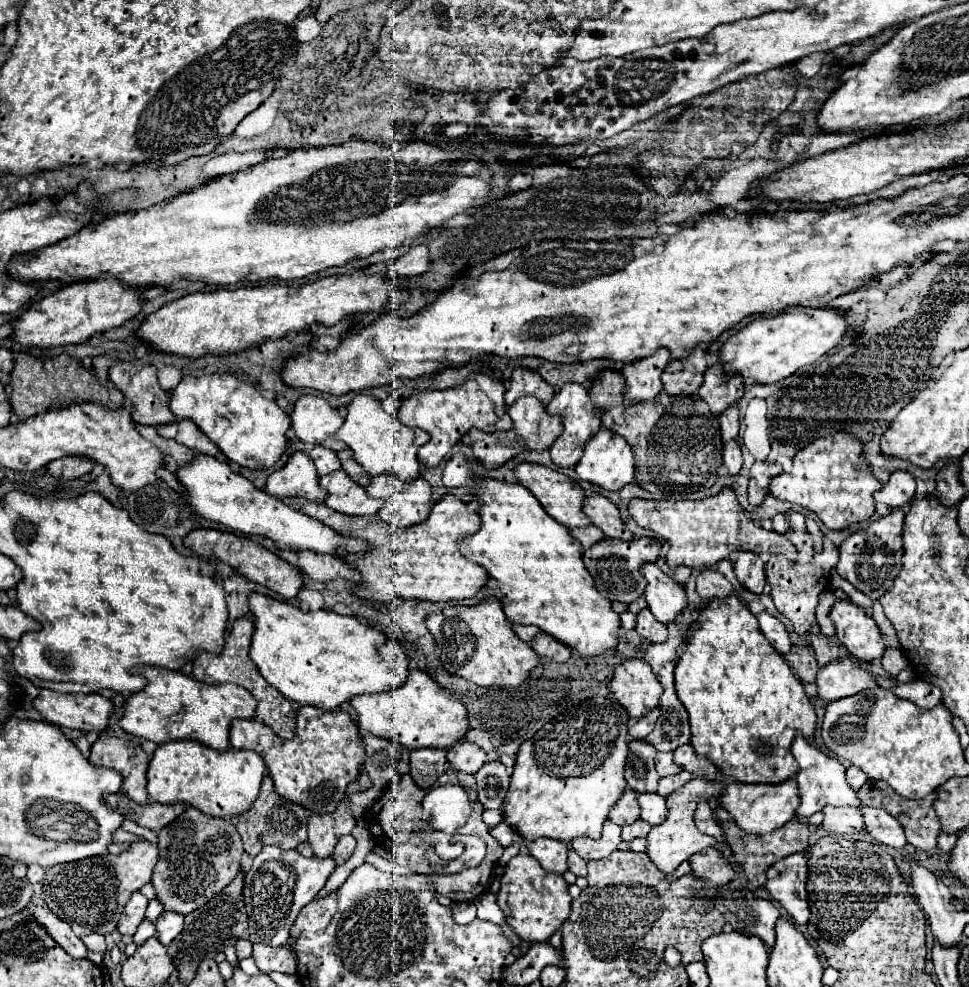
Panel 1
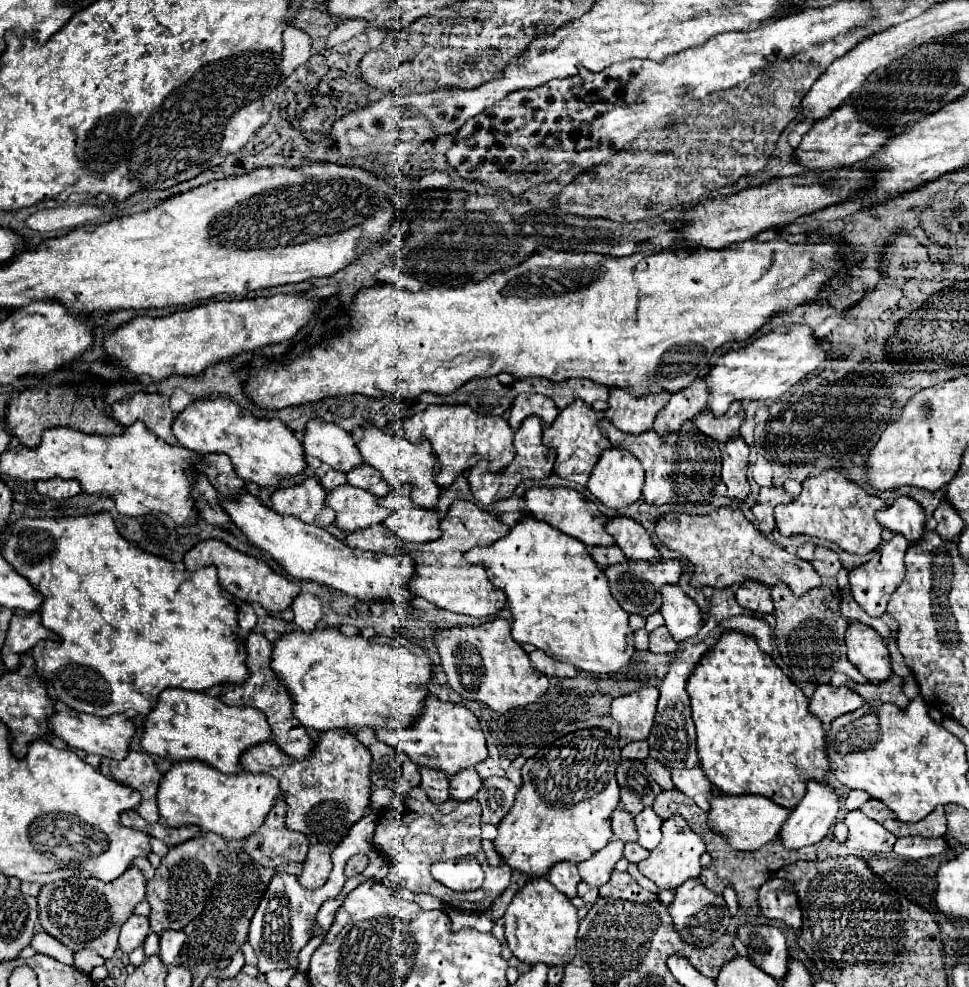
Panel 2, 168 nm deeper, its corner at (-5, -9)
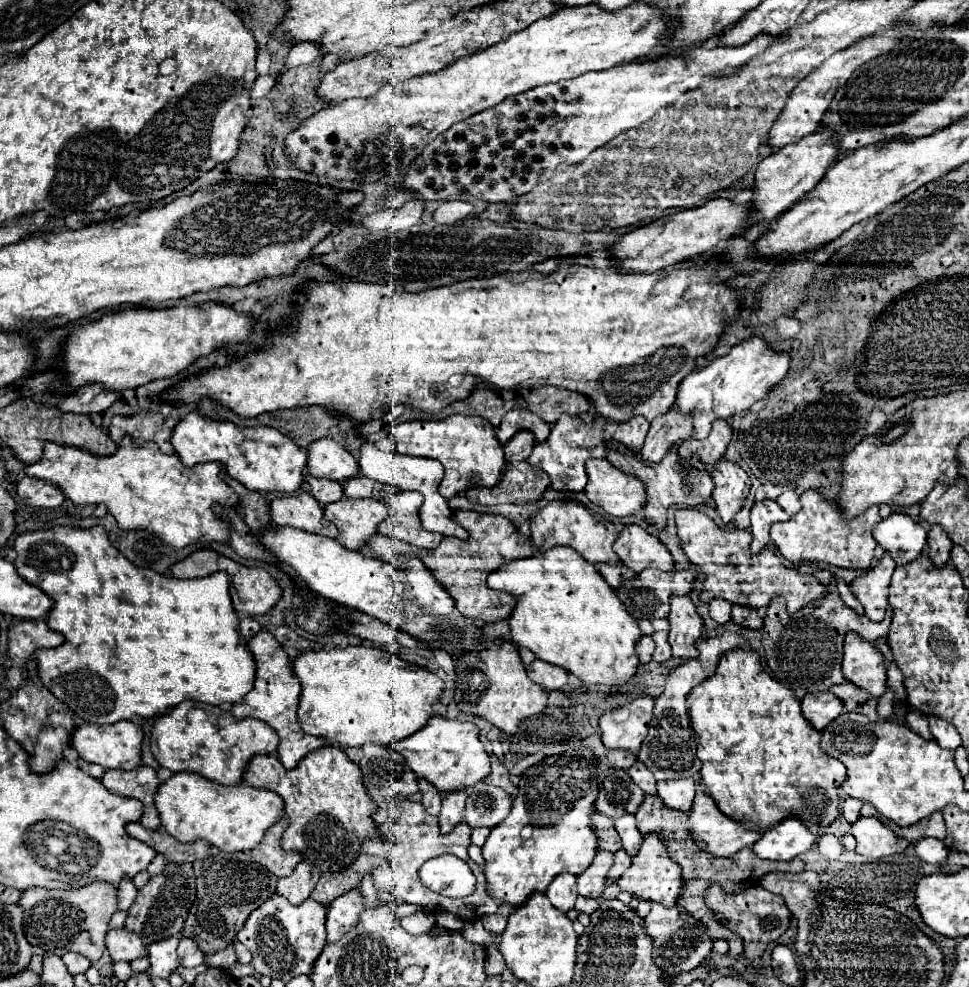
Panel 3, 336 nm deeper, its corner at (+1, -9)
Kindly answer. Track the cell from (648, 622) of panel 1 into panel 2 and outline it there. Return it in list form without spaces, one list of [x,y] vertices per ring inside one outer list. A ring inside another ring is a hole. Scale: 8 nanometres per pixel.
[[[659,626],[657,630],[653,630],[649,634],[649,650],[655,654],[661,652],[675,652],[677,650],[677,642],[671,638],[669,630],[665,626]]]

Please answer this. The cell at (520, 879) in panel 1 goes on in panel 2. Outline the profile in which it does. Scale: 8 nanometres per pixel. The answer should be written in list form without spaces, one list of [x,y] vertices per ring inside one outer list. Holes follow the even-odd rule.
[[[545,876],[529,878],[527,884],[513,896],[505,912],[505,940],[511,952],[527,964],[545,962],[549,966],[563,966],[575,956],[575,940],[579,916],[571,900],[555,890],[555,886]]]

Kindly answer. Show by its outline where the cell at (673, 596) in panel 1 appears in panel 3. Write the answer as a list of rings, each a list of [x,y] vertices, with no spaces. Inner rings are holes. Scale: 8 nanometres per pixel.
[[[673,596],[669,612],[669,642],[675,658],[697,658],[697,640],[703,632],[703,620],[689,596]]]

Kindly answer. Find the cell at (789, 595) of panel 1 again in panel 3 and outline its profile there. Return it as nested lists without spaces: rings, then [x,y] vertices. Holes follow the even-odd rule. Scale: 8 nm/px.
[[[835,578],[831,580],[831,586],[827,590],[829,592],[825,594],[825,598],[813,602],[813,606],[807,606],[805,610],[799,610],[797,614],[787,612],[783,598],[773,598],[773,602],[765,610],[761,644],[765,650],[767,666],[771,668],[777,682],[795,692],[829,690],[833,684],[845,682],[841,674],[841,648],[847,632],[854,631],[869,641],[885,638],[889,632],[889,616],[877,624],[869,622],[869,618],[865,616],[857,616],[849,606],[845,606],[835,590]]]

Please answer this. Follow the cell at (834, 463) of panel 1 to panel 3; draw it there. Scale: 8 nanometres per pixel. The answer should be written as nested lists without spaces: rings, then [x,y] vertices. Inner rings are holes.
[[[807,490],[801,496],[801,512],[791,516],[789,522],[773,524],[771,542],[793,566],[799,566],[803,562],[813,562],[837,568],[867,570],[873,562],[873,550],[877,546],[873,542],[872,526],[881,520],[877,506],[868,508],[855,520],[845,520],[841,518],[841,512],[833,502],[823,500],[823,496],[817,490]]]

